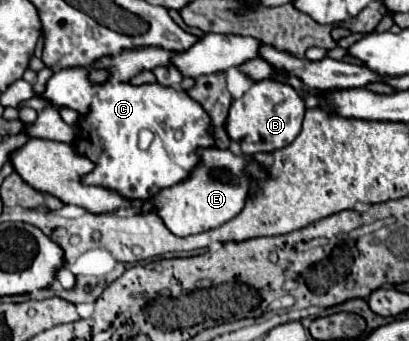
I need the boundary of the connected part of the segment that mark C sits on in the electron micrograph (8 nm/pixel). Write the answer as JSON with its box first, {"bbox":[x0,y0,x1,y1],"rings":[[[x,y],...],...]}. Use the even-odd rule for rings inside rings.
{"bbox":[75,82,213,200],"rings":[[[157,82],[145,84],[145,86],[115,84],[115,86],[101,88],[101,92],[91,102],[91,112],[87,116],[81,116],[75,130],[77,130],[77,140],[75,140],[77,152],[87,154],[95,162],[95,170],[89,172],[83,178],[83,182],[113,188],[127,198],[143,198],[143,200],[149,196],[155,196],[161,188],[167,188],[185,180],[189,172],[199,164],[199,156],[195,150],[201,146],[203,148],[213,146],[207,112],[195,100],[191,100],[183,90],[163,88]],[[143,128],[149,128],[155,134],[155,140],[149,150],[137,148],[137,134]]]}

